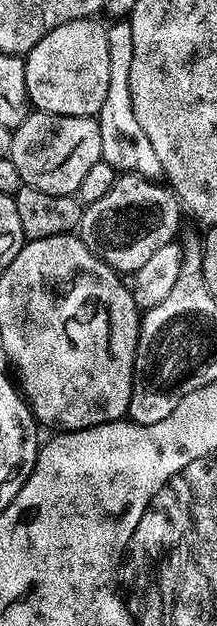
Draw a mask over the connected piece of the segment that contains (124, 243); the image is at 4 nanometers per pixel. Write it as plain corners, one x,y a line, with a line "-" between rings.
120,173
113,188
105,192
101,200
84,206
77,236
105,265
120,275
131,276
157,248
165,248
165,244
176,241
179,214
181,203
166,185
139,174

